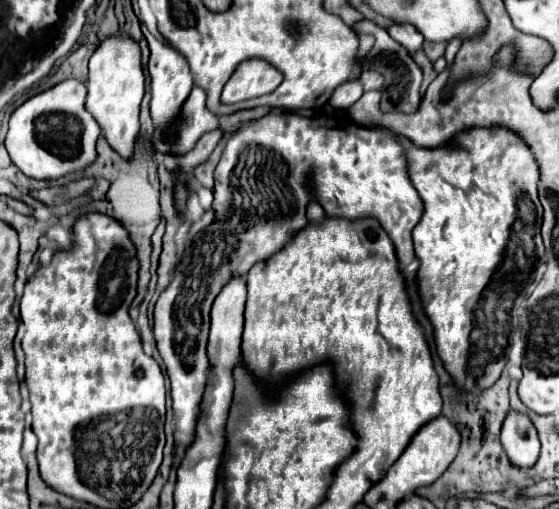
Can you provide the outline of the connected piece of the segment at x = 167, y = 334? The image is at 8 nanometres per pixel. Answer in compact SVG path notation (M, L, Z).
M266 115L265 121L257 121L249 125L245 131L233 135L227 141L219 165L215 169L215 201L213 209L207 211L189 231L187 249L183 253L183 261L175 279L167 287L167 291L159 297L155 305L155 339L159 355L165 363L165 371L171 379L171 397L173 407L181 413L177 415L177 431L175 431L175 447L189 447L195 439L195 427L201 413L191 411L189 407L197 407L203 401L207 377L211 371L209 355L205 351L205 343L209 339L209 309L221 287L227 283L231 275L247 275L249 267L257 261L265 261L269 255L279 251L291 237L305 225L305 207L309 203L309 193L305 189L305 175L311 173L315 177L315 193L321 201L327 215L357 219L361 215L375 215L389 237L395 243L401 269L405 269L415 257L411 231L419 223L423 213L423 203L407 177L407 165L403 147L389 135L381 135L371 131L369 127L351 123L347 119L337 117L304 117L291 115Z

